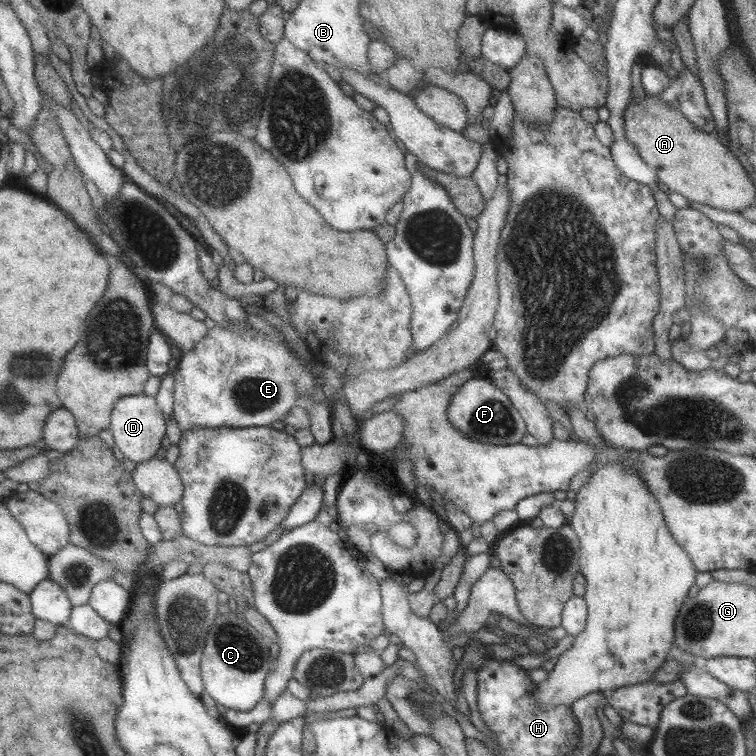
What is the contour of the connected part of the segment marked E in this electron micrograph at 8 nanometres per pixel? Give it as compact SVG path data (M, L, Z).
M215 324L213 328L207 330L207 334L199 342L192 346L191 350L182 353L179 359L177 369L171 372L173 376L173 414L172 418L177 422L177 428L183 433L184 431L190 430L192 427L208 427L208 428L247 428L257 426L268 426L274 420L283 422L283 418L287 417L289 409L293 405L297 405L300 402L301 395L312 396L315 392L315 378L313 378L313 372L309 372L306 368L303 368L303 362L299 358L294 357L293 350L289 350L287 341L284 339L283 334L280 330L274 332L271 335L263 334L259 330L254 330L252 327L245 328L243 332L231 332L228 329L221 328L221 326Z

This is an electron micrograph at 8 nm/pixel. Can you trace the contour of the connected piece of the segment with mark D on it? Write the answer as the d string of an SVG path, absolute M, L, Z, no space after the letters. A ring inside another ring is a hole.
M140 394L124 396L115 401L109 416L109 433L113 436L114 446L131 462L145 462L153 457L165 433L163 412L157 408L154 397Z

